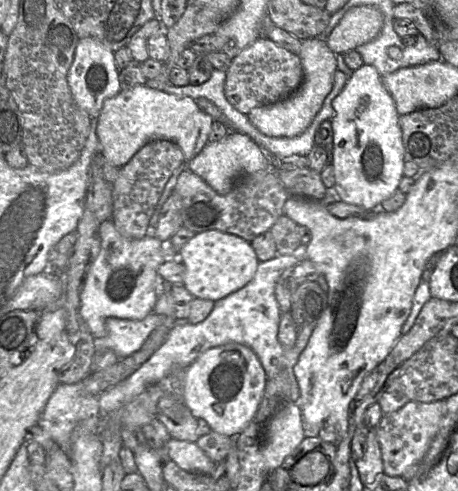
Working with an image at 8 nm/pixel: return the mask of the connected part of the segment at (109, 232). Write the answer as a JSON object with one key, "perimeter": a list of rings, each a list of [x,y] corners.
{"perimeter":[[[112,219],[100,225],[100,238],[100,251],[80,293],[80,315],[95,339],[106,335],[106,320],[110,317],[142,320],[153,312],[162,282],[157,269],[166,260],[161,240],[148,235],[141,239],[123,237]]]}

